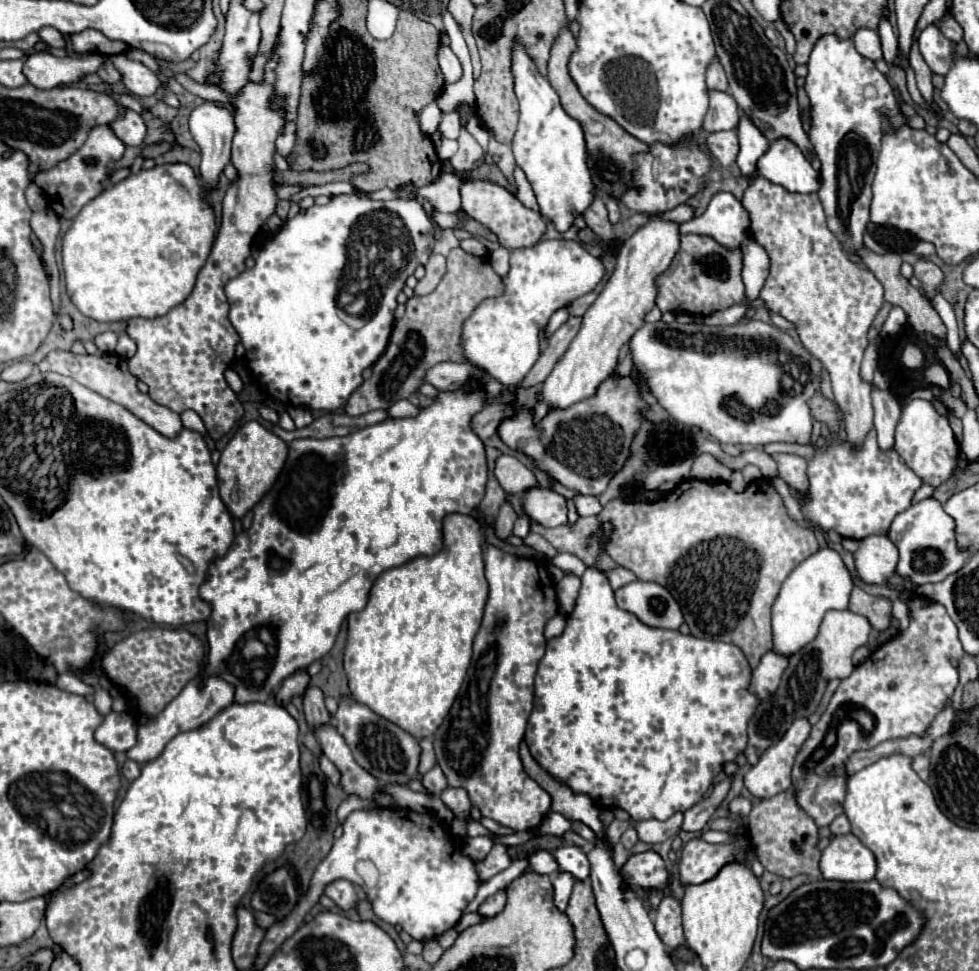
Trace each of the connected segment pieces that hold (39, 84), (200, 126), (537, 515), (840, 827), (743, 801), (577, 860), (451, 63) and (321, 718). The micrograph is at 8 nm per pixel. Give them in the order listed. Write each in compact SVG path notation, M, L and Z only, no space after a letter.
M52 54L28 56L24 62L24 76L30 84L42 90L50 90L62 84L72 84L80 80L84 74L96 72L102 66L100 54L88 54L84 58L56 58Z
M206 100L190 114L190 132L200 146L200 178L208 190L218 182L220 172L230 162L230 144L234 136L232 112L226 106Z
M528 488L522 496L522 506L532 520L540 522L546 528L566 524L568 500L550 488Z
M838 816L832 824L830 824L830 830L832 830L832 836L838 836L838 834L848 834L850 832L850 822L846 816Z
M742 796L734 798L734 800L728 804L728 810L730 810L732 814L740 816L740 818L746 818L746 816L748 816L748 812L750 812L750 808L752 808L750 800L748 800L748 798L742 798Z
M560 846L552 856L558 862L558 872L570 872L576 880L586 880L590 876L590 862L580 846Z
M440 46L438 50L438 62L440 62L440 68L442 68L442 74L446 78L446 84L454 84L462 78L462 66L458 62L458 58L454 56L454 52L448 48L448 46Z
M306 688L304 692L304 714L310 730L314 726L322 726L322 722L330 722L330 712L324 706L324 696L318 688Z

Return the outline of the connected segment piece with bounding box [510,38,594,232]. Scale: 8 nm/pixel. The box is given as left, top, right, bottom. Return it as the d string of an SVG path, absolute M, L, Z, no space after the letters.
M518 38L512 44L510 70L514 78L514 92L520 104L520 122L512 142L516 164L524 170L528 182L532 184L540 212L556 224L556 230L564 232L574 222L574 216L582 214L592 202L594 186L586 166L584 134L580 124L564 112L558 94L550 82L538 74L534 60Z

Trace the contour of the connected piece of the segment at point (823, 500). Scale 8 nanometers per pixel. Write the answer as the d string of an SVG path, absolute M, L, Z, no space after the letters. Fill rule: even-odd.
M874 430L868 434L862 450L852 452L848 442L832 442L820 454L808 460L810 498L802 500L806 518L820 524L822 530L836 530L848 538L866 538L870 534L888 532L896 514L910 506L914 492L922 480L904 464L894 450L886 454L876 444Z

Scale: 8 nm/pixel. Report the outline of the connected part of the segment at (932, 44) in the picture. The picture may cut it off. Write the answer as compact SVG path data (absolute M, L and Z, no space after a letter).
M928 26L920 38L920 52L926 60L926 64L930 66L930 70L934 74L946 76L946 70L950 70L950 54L954 54L954 42L950 42L940 30L938 26Z

